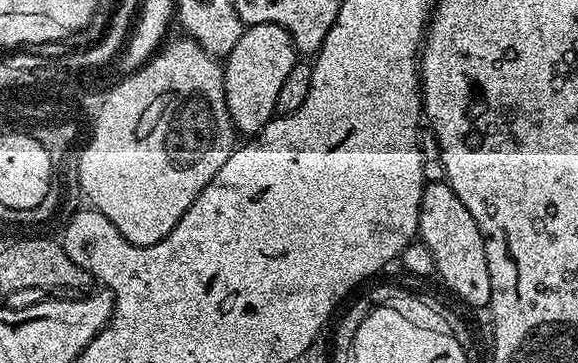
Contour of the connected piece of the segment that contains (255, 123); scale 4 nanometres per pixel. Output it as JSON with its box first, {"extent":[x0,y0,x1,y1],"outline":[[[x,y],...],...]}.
{"extent":[223,25,297,135],"outline":[[[249,25],[244,28],[236,45],[225,58],[223,82],[225,103],[229,107],[231,122],[240,134],[254,135],[276,116],[277,94],[285,83],[289,71],[293,71],[297,50],[293,39],[276,25]]]}

